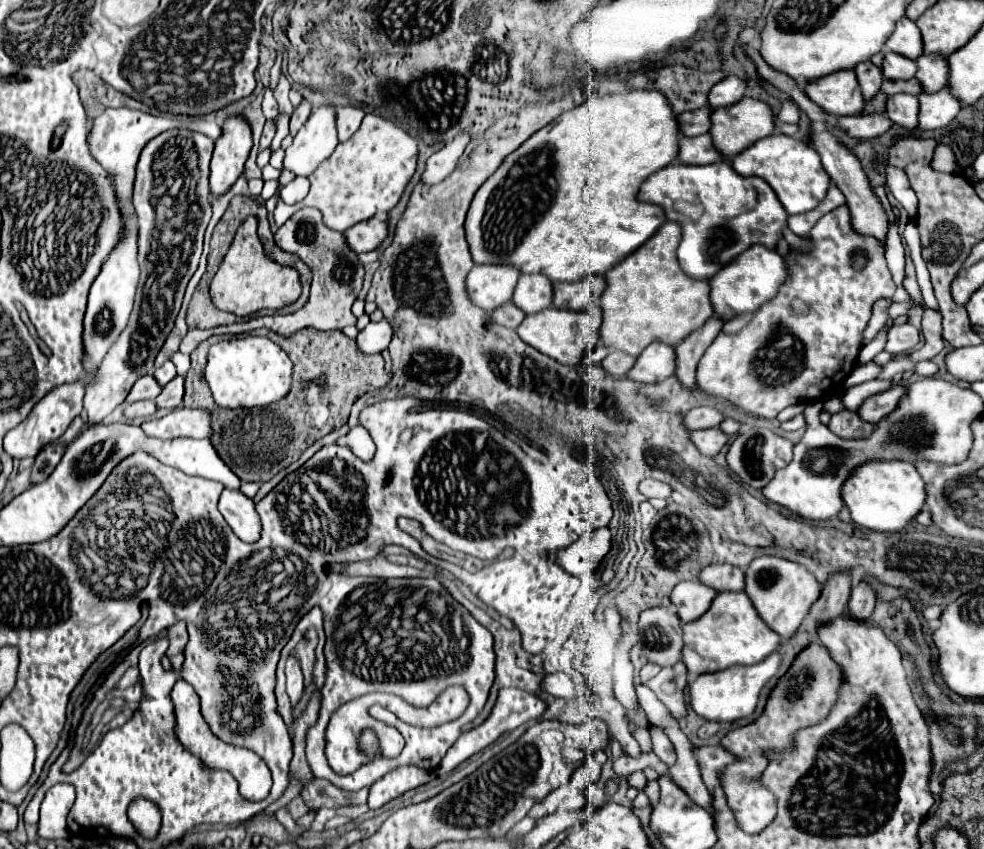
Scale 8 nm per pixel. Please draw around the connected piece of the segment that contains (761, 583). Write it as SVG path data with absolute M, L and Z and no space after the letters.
M760 556L746 570L744 590L750 596L752 604L756 606L760 618L782 638L790 638L796 634L810 606L820 596L822 584L808 570L804 570L804 566L796 562L776 558L776 556Z

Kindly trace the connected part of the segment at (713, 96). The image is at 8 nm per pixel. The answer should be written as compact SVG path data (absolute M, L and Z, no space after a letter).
M726 76L720 80L708 94L708 102L712 108L722 108L728 104L736 104L738 100L744 98L746 82L738 76Z

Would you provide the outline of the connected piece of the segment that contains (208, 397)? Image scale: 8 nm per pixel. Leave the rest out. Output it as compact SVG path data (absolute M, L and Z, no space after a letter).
M210 338L192 352L192 368L186 374L186 394L184 394L184 406L188 408L210 408L210 410L214 408L214 400L204 378L206 356L208 356L208 348L212 346L212 342L214 340Z

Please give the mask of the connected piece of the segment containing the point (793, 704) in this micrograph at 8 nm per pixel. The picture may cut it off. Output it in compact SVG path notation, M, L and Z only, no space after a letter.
M810 644L796 656L792 668L784 674L784 678L780 678L762 716L756 722L736 728L722 738L722 746L726 750L732 750L740 758L738 762L730 764L724 770L722 786L728 796L728 806L734 810L738 826L744 832L758 832L760 828L764 830L777 813L775 797L760 784L760 774L768 764L768 760L762 756L762 750L766 748L786 750L792 746L792 736L796 730L812 726L822 718L826 718L832 706L836 704L840 684L842 684L840 666L832 662L824 646Z

